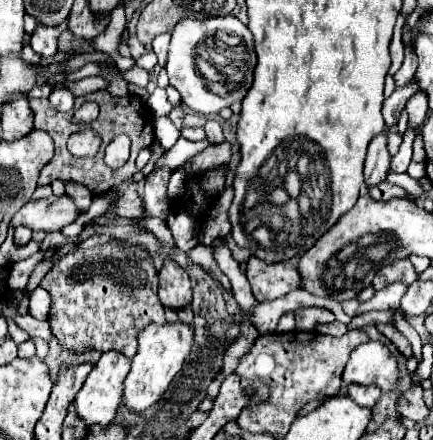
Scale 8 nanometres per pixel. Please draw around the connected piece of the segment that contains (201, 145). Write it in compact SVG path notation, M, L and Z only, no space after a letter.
M181 136L173 148L165 150L165 152L159 156L159 160L155 162L155 168L163 168L165 164L167 164L167 168L171 168L171 170L175 170L175 168L179 168L179 166L185 166L193 156L197 156L199 152L203 152L209 144L211 144L211 142L207 142L207 138L201 140L201 142L191 142L191 140L187 140L187 138Z

